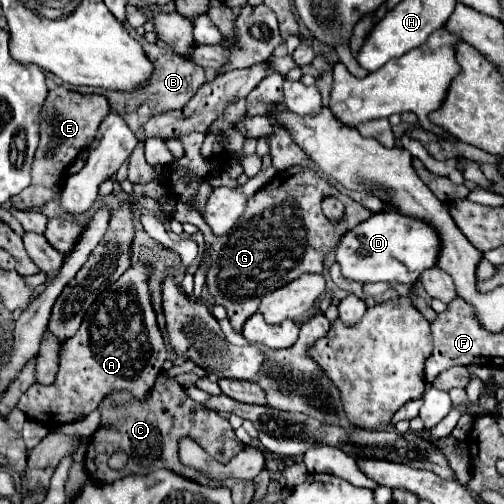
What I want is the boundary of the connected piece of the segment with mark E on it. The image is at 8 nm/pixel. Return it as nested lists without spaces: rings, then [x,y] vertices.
[[[54,86],[40,110],[40,146],[32,162],[32,182],[24,192],[12,196],[12,206],[18,210],[40,208],[50,200],[60,196],[68,168],[78,158],[78,154],[88,148],[96,136],[96,130],[104,116],[108,114],[110,104],[102,94],[80,94],[72,92],[66,86]]]

